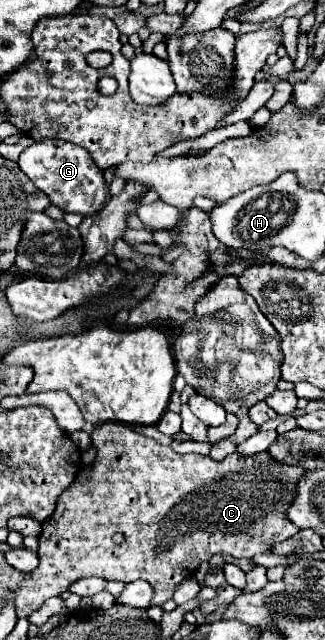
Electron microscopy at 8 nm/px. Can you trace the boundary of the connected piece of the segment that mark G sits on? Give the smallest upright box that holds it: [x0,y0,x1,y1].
[17,140,107,216]

